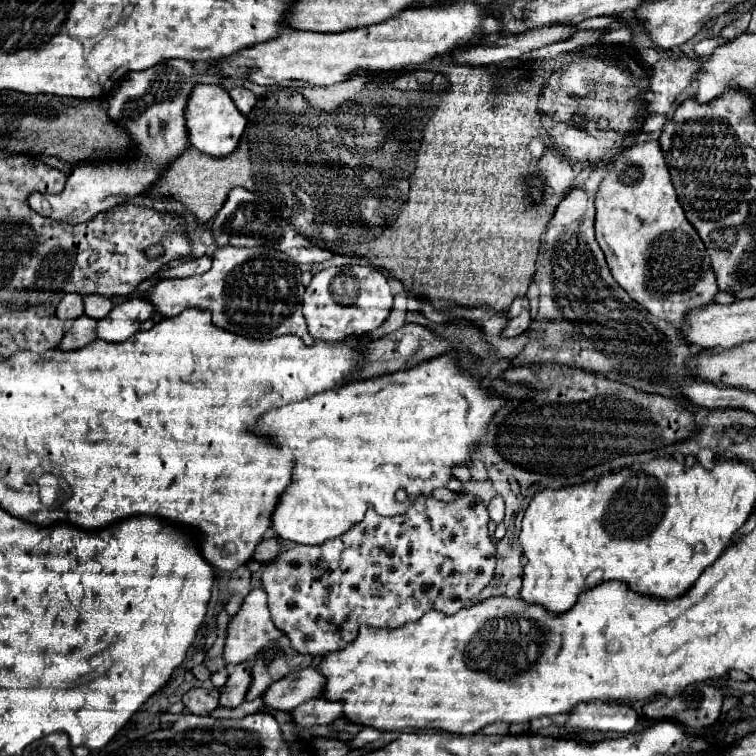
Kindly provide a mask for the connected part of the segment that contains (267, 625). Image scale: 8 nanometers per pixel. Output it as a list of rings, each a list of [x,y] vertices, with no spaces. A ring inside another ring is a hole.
[[[263,588],[251,590],[245,600],[241,610],[237,612],[237,616],[229,622],[229,630],[227,630],[227,642],[225,642],[225,650],[223,650],[223,658],[227,660],[227,664],[241,664],[241,662],[251,662],[259,650],[271,642],[275,642],[277,638],[285,636],[285,632],[277,630],[277,626],[273,624],[273,618],[269,614],[269,604],[267,604],[267,592]]]

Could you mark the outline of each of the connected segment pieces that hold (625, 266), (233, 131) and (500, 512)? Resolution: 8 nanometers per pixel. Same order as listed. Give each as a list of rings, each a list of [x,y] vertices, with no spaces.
[[[659,142],[635,144],[613,160],[609,174],[605,176],[597,190],[595,208],[597,208],[595,218],[597,242],[605,252],[611,274],[617,280],[617,284],[645,310],[649,310],[653,316],[665,322],[683,324],[689,312],[715,302],[719,286],[715,280],[715,272],[711,268],[711,258],[697,230],[689,224],[683,208],[677,202],[677,194],[673,190]]]
[[[197,84],[193,88],[193,98],[189,98],[189,106],[187,106],[187,126],[189,126],[189,140],[193,148],[209,156],[223,158],[233,154],[235,148],[239,146],[239,140],[247,126],[247,118],[237,110],[233,100],[221,86]]]
[[[495,496],[491,502],[489,502],[489,516],[491,516],[491,520],[493,522],[503,522],[503,518],[505,518],[505,504],[503,504],[503,498],[501,496]]]

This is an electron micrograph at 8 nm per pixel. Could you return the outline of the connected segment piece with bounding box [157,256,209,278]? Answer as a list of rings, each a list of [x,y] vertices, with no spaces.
[[[201,256],[201,258],[193,258],[185,264],[179,264],[179,266],[173,266],[173,268],[165,268],[161,270],[157,276],[159,278],[185,278],[185,276],[193,276],[193,274],[203,274],[209,270],[209,256]]]

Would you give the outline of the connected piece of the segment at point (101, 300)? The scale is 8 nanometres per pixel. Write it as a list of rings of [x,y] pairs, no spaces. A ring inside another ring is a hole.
[[[91,294],[85,298],[85,314],[89,314],[91,318],[105,318],[111,310],[113,310],[113,300],[109,296],[99,296],[99,294]]]

